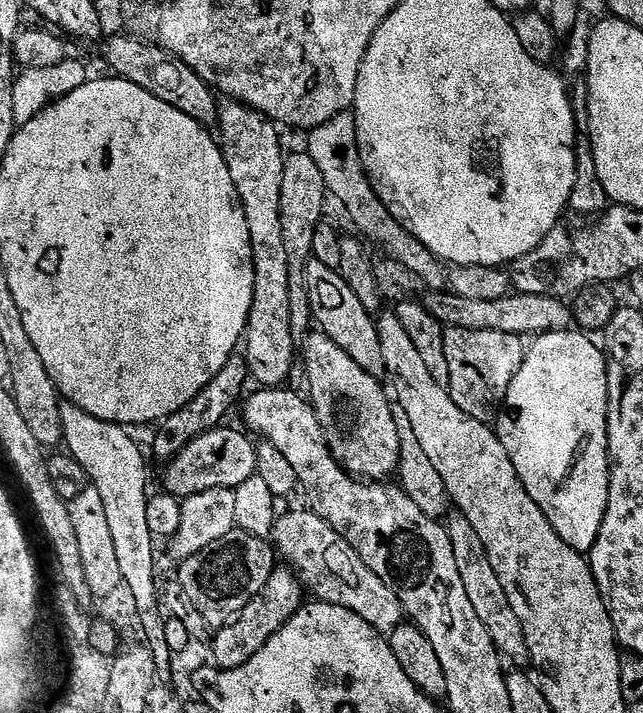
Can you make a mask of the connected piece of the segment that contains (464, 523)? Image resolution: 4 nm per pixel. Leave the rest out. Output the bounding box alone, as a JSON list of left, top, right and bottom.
[446,510,526,657]

